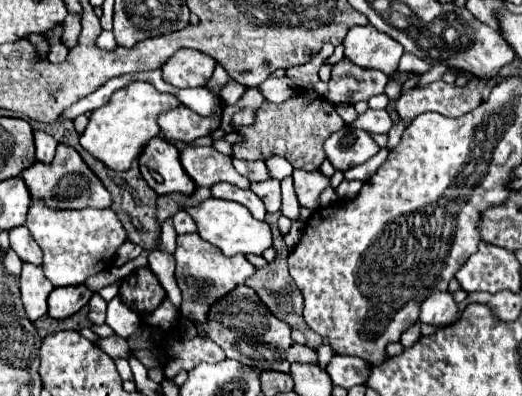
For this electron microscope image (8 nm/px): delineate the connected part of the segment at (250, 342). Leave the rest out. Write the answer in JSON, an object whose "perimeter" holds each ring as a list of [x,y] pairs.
{"perimeter":[[[247,285],[235,287],[231,295],[215,303],[209,311],[209,323],[199,325],[199,335],[215,341],[229,359],[249,365],[259,371],[281,371],[289,373],[291,363],[317,363],[315,349],[307,345],[297,345],[291,339],[291,327],[285,321],[273,317],[261,299]]]}

